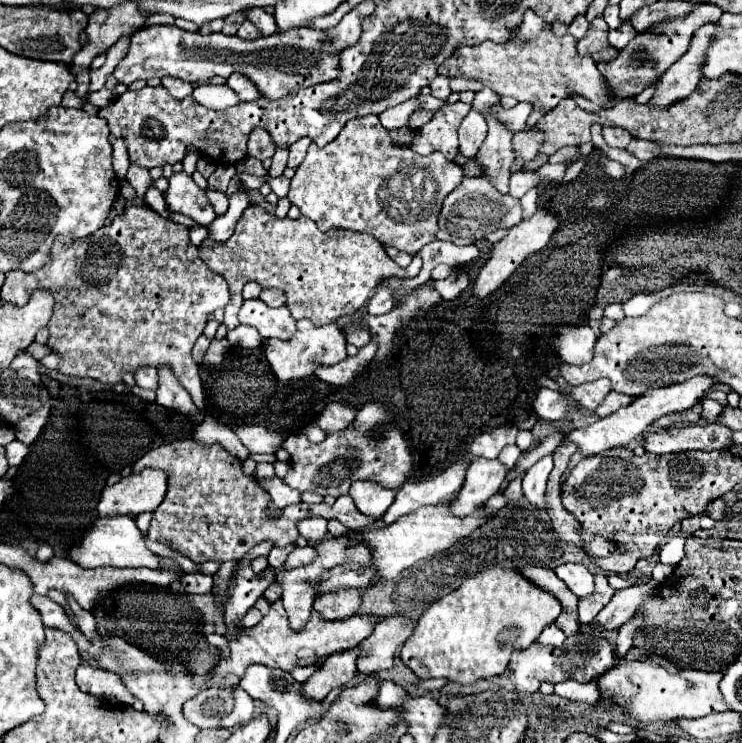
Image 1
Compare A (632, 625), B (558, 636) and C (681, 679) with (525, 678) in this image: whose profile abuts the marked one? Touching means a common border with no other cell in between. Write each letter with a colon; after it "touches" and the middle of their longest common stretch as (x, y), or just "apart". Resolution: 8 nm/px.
A: touches (614, 655)
B: touches (551, 645)
C: touches (606, 671)

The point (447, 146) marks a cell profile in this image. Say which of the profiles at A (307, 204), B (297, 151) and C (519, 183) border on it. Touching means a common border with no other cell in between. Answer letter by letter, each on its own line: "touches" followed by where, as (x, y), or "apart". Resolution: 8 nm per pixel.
A: touches (441, 153)
B: apart
C: apart

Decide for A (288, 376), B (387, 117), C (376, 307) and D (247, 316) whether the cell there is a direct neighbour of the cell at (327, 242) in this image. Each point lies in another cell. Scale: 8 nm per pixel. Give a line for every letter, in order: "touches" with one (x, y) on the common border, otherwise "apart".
A: touches (315, 324)
B: apart
C: touches (374, 292)
D: touches (290, 313)

